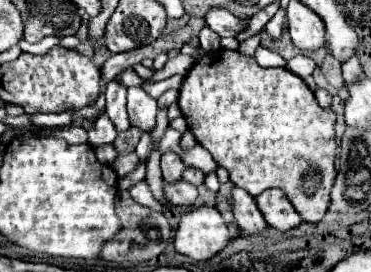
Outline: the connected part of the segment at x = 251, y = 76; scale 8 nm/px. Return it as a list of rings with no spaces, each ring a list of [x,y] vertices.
[[[213,50],[199,58],[179,88],[179,108],[201,146],[205,146],[215,162],[229,172],[229,180],[245,188],[251,196],[263,190],[279,188],[287,194],[293,208],[305,222],[323,220],[329,206],[329,192],[335,182],[335,112],[323,108],[311,88],[287,68],[261,68],[253,56],[237,50]]]

